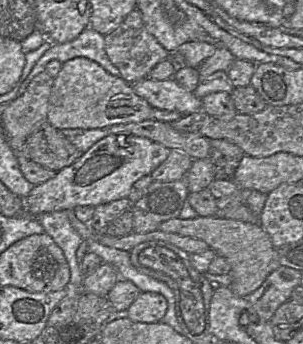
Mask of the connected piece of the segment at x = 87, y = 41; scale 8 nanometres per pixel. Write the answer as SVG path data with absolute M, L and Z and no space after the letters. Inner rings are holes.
M87 27L72 41L66 43L53 43L36 62L30 74L22 83L19 89L19 95L25 91L31 81L39 73L45 71L49 61L57 60L64 63L76 57L88 58L98 63L109 74L120 77L118 68L111 63L106 55L104 36L91 27Z

